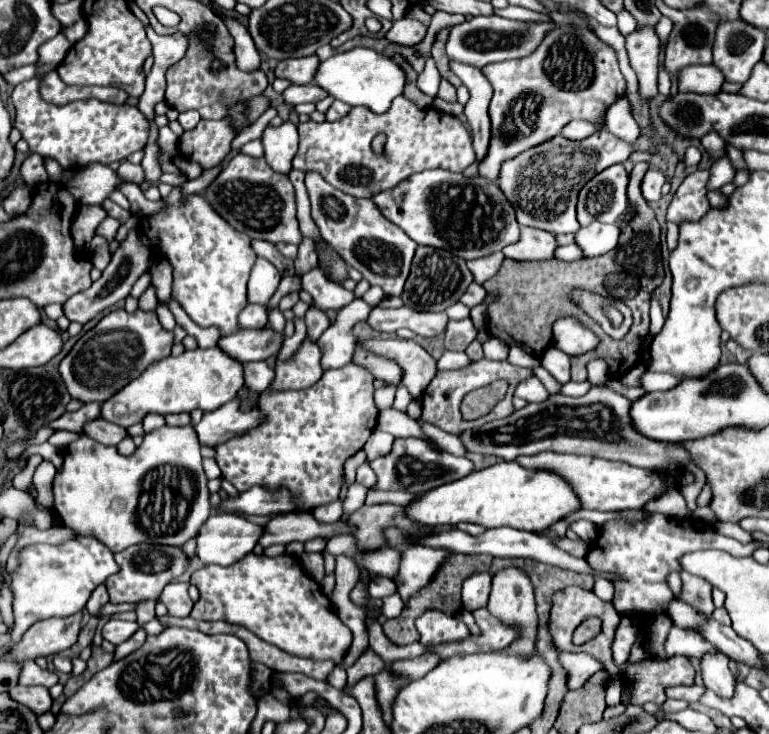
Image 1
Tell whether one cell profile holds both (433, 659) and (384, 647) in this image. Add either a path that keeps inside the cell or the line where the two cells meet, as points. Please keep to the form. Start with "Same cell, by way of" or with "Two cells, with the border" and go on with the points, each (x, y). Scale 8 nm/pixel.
Two cells, with the border (389, 666), (391, 664), (396, 663), (396, 661), (399, 660), (417, 659), (419, 656), (425, 655), (427, 652), (430, 652), (431, 650)

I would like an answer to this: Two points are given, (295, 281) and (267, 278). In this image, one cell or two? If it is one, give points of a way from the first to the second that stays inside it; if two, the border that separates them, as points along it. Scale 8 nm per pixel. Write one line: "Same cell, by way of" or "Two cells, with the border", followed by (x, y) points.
Two cells, with the border (266, 305), (269, 304), (269, 301), (275, 294), (282, 277)

